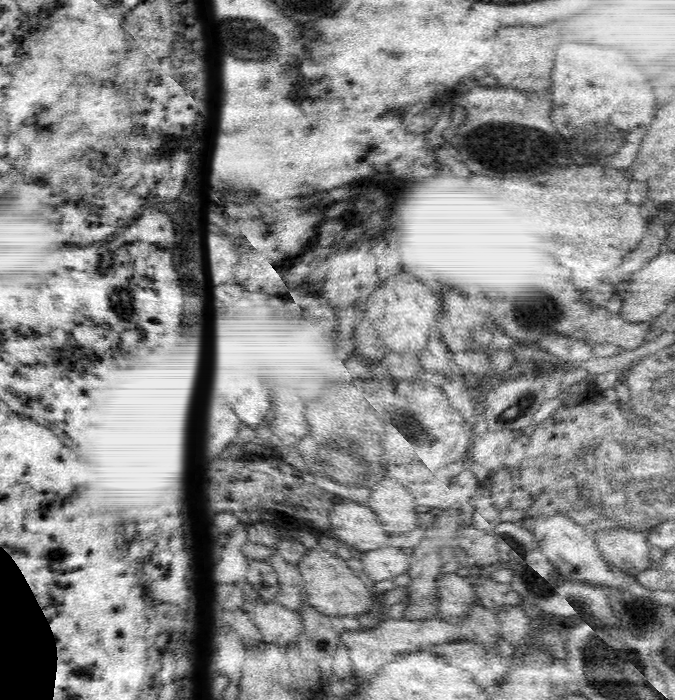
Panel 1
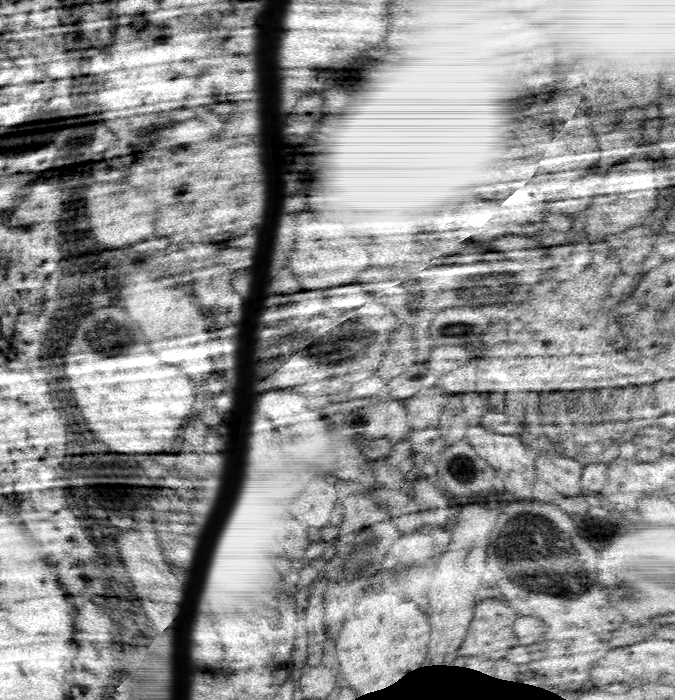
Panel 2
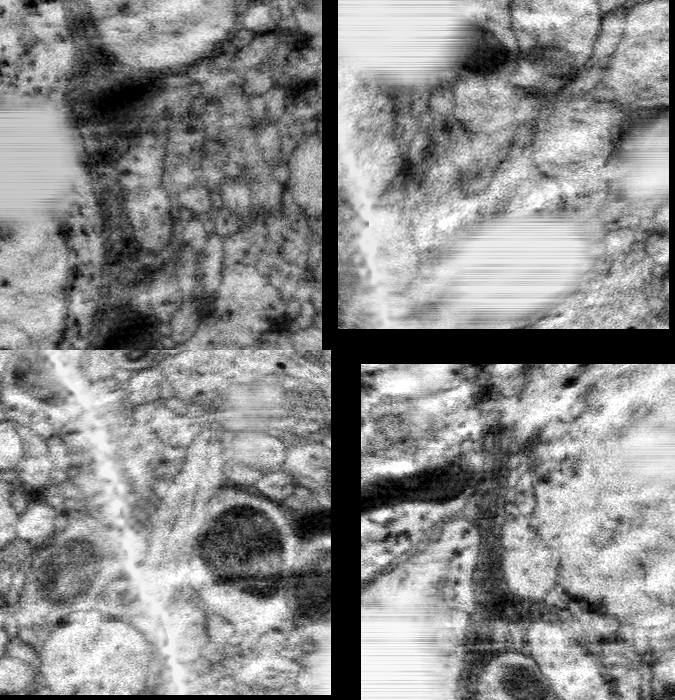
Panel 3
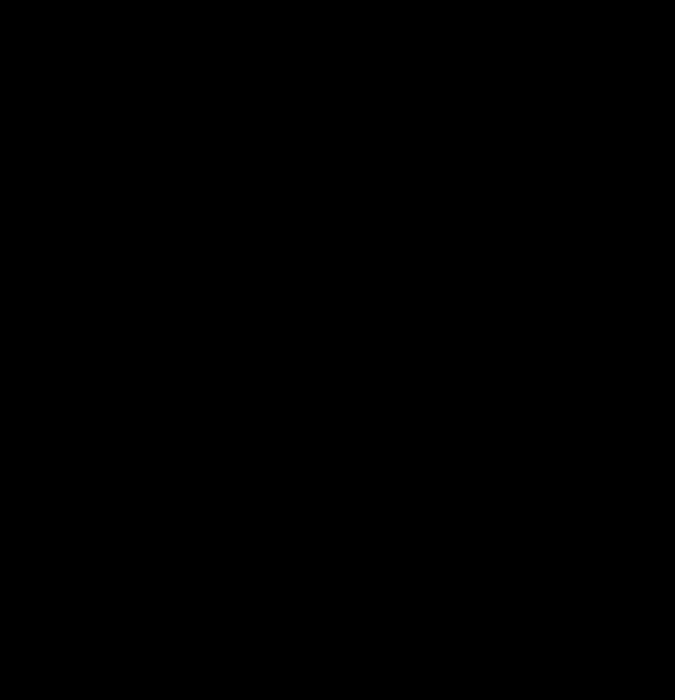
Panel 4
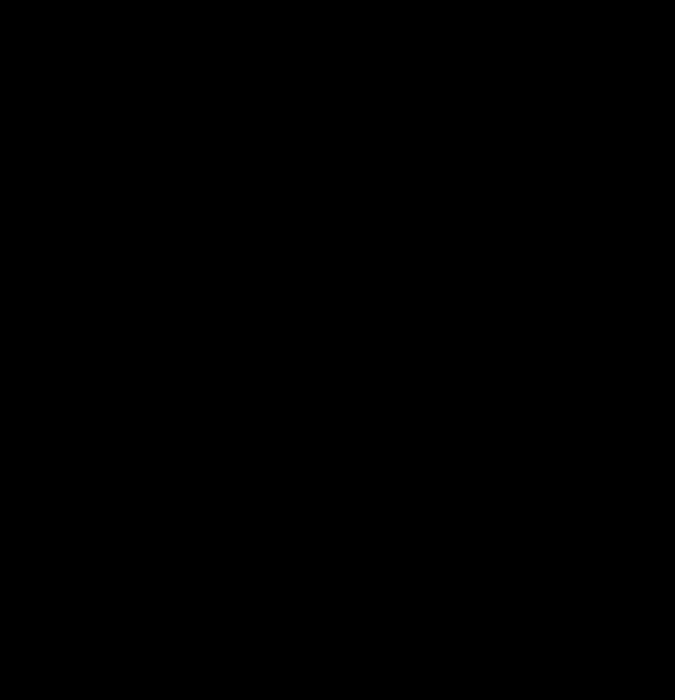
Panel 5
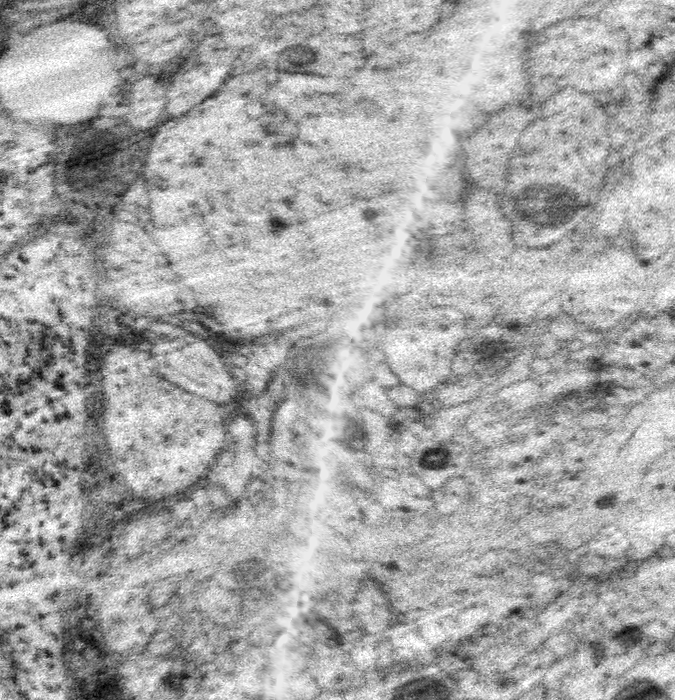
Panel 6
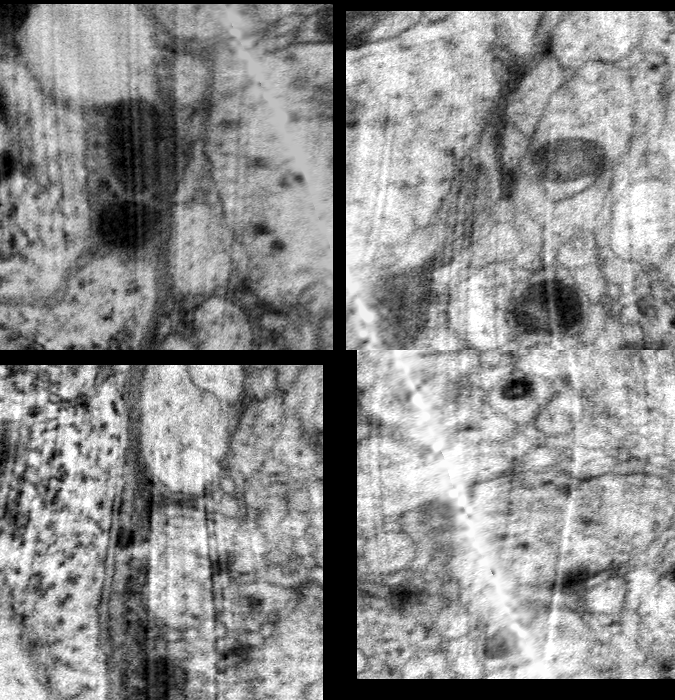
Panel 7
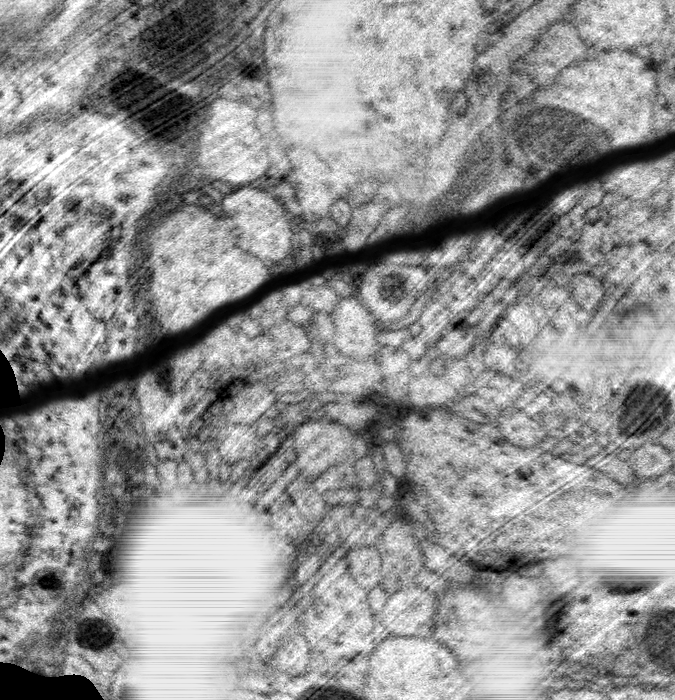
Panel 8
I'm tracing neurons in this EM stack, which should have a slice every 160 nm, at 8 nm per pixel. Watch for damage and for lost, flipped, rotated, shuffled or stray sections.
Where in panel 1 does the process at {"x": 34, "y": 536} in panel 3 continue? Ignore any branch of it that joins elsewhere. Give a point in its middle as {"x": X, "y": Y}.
{"x": 383, "y": 565}

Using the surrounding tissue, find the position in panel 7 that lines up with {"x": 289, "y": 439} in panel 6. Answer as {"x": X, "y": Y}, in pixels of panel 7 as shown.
{"x": 303, "y": 441}

